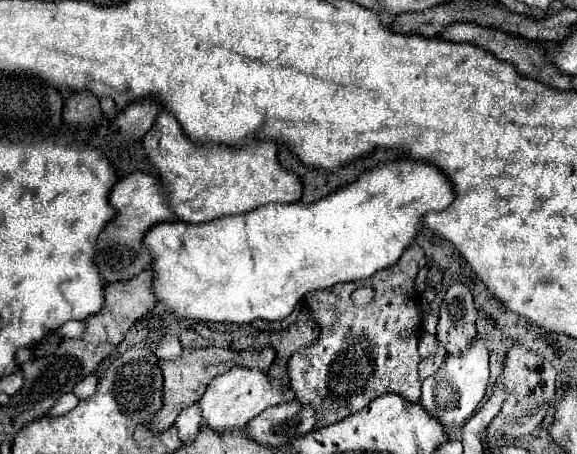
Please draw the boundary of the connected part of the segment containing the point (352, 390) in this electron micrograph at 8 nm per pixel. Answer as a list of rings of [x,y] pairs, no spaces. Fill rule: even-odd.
[[[413,243],[401,255],[395,271],[389,267],[367,281],[339,283],[337,287],[305,295],[305,303],[317,319],[321,333],[317,343],[293,353],[287,371],[297,401],[317,409],[319,427],[343,421],[383,393],[395,393],[415,403],[421,399],[421,379],[417,371],[421,363],[417,353],[421,309],[415,299],[415,277],[423,259],[423,249]],[[357,287],[373,287],[373,301],[355,305],[351,293]]]

